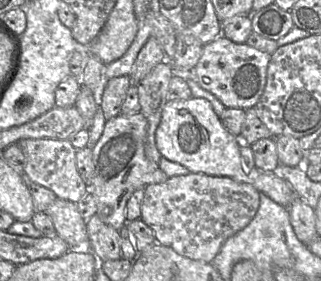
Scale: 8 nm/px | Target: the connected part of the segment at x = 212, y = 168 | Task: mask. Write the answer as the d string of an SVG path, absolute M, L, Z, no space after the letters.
M204 98L168 100L162 110L155 141L162 157L183 165L192 173L225 176L248 183L287 209L297 196L293 188L274 171L263 171L256 167L250 170L243 167L240 139L228 132L210 102Z

